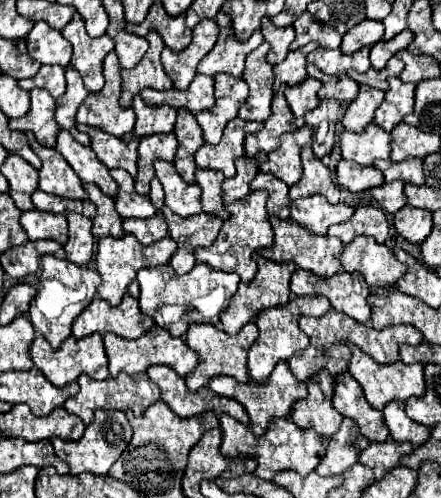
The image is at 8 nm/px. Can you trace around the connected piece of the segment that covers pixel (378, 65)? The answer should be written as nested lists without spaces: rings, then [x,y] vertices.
[[[403,30],[403,32],[399,32],[399,34],[397,34],[395,38],[391,38],[391,40],[381,40],[381,42],[377,42],[377,44],[371,48],[371,66],[373,66],[375,70],[385,68],[385,64],[387,64],[387,60],[389,60],[391,56],[395,56],[399,50],[403,50],[403,48],[407,48],[407,46],[411,44],[411,38],[413,38],[411,30]]]

